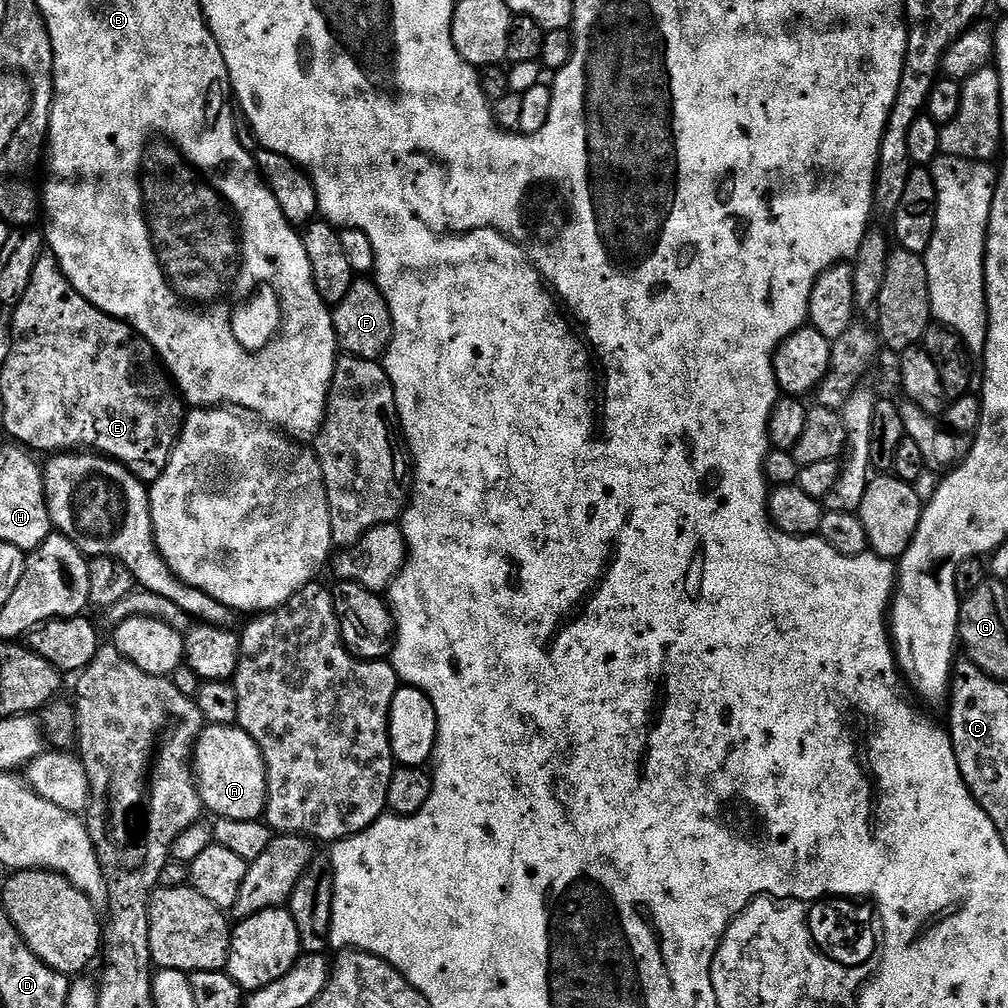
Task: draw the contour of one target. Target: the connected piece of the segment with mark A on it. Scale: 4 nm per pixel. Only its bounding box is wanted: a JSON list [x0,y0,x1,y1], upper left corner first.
[194,724,268,820]

